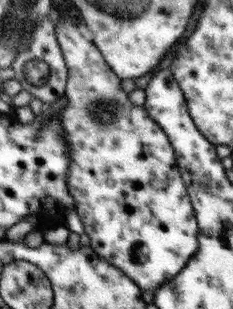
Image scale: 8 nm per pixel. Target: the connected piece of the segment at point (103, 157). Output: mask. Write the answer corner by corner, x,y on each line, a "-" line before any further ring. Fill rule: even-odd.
64,19
60,21
58,26
55,27
55,34
57,35
57,42
59,43
65,64
67,65
67,85
64,91
64,97
68,99
68,104
57,115
61,121
63,127
63,136
69,143
69,152
71,153
71,164
69,174
67,177
67,186
69,192
76,200
76,211
84,224
86,235
90,237
89,246
94,251
103,257
108,263
114,265
118,269
121,269
138,287
142,290
156,291
164,282
170,281
192,257
192,253
196,253
198,249
198,235
200,229
197,225
197,219
194,213
194,208
187,192
187,186
184,185
181,173
179,172
177,161
173,147
171,146
169,137
162,131
162,128
147,114
147,111
138,105
132,105
128,101
129,95
124,93
122,87
122,79
118,79
114,73
112,73
111,67
102,59
103,55
100,55
100,51
94,47
94,43
86,41
81,35
81,32
70,19

